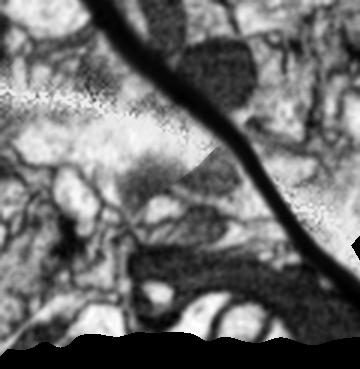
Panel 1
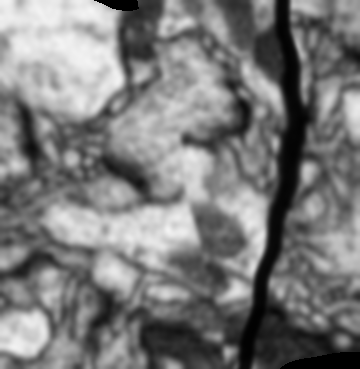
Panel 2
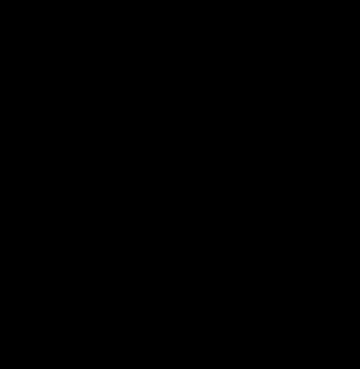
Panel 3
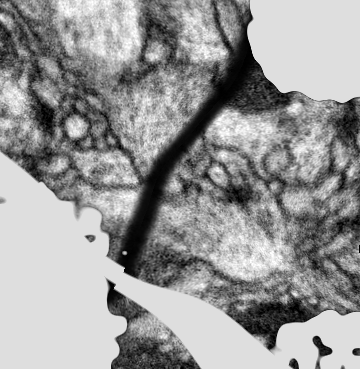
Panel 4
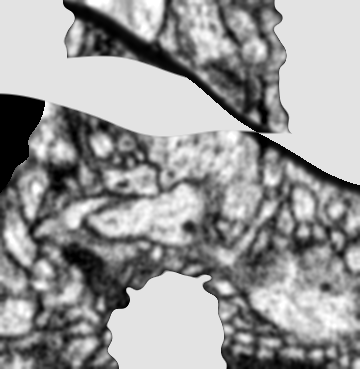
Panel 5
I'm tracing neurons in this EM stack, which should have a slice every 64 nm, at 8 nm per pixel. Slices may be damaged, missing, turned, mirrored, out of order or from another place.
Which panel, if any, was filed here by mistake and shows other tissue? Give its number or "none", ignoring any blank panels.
none

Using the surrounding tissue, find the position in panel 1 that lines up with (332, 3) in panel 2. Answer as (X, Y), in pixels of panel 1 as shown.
(312, 26)

